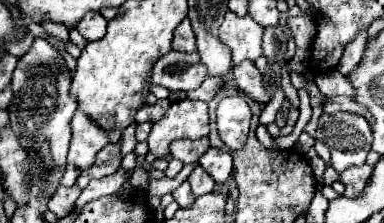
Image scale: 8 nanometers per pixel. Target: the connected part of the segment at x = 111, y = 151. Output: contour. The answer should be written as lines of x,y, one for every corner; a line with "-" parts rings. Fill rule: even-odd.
117,142
117,144
107,144
107,146
97,154
95,164
93,164
91,168
87,168
87,170
77,178
77,184
79,184
79,188
83,190
83,188
89,184
89,180
109,176
109,174
113,174
119,166
121,166
121,142

